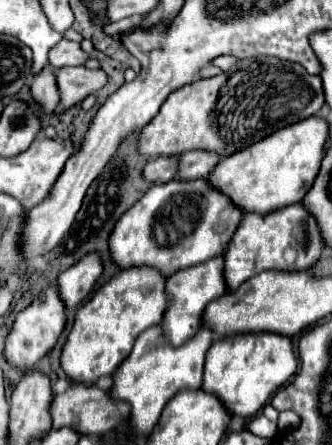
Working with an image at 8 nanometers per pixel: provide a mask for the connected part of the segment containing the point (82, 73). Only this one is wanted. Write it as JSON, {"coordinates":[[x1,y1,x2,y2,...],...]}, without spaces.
{"coordinates":[[84,66,60,68,56,70,56,80,60,88,60,104,56,112,62,112,70,104,82,102,88,94,96,94,108,84,108,76,104,70,88,70]]}

